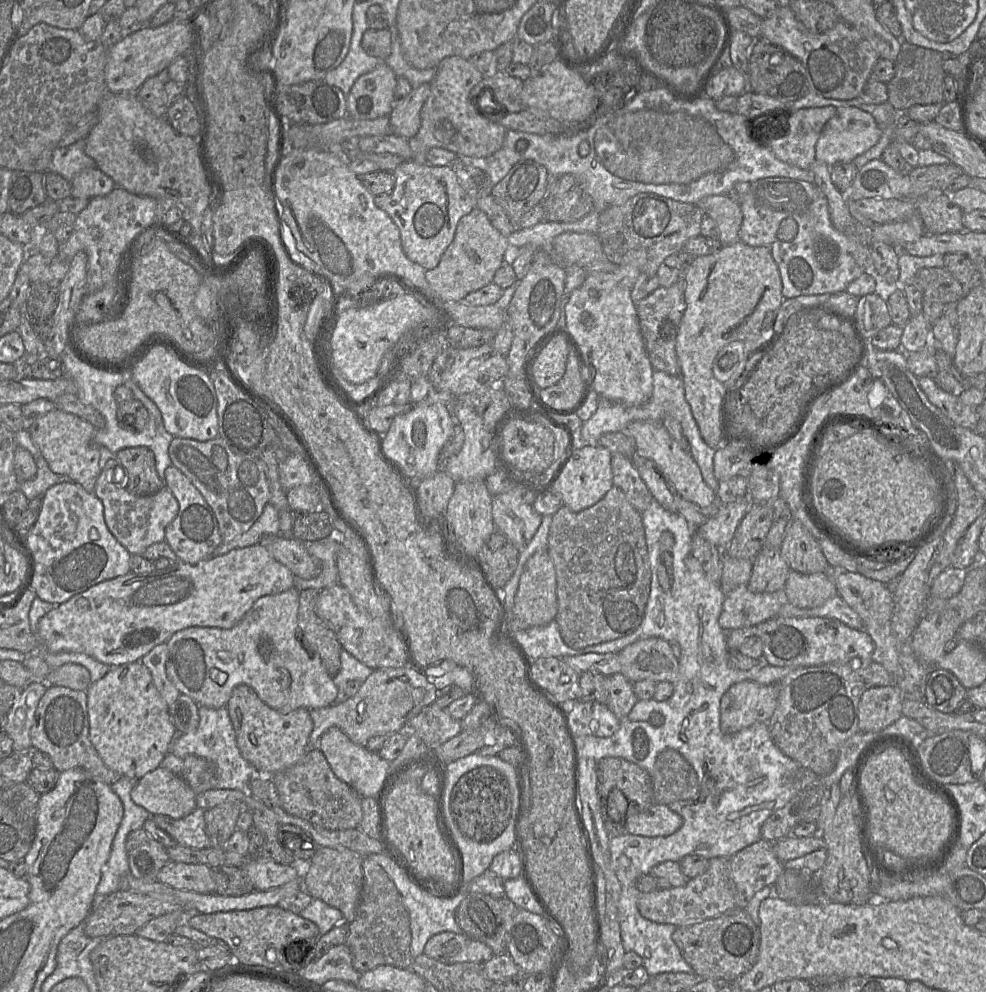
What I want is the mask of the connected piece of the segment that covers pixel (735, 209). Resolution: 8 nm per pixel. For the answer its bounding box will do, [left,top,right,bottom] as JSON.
[695,195,743,245]

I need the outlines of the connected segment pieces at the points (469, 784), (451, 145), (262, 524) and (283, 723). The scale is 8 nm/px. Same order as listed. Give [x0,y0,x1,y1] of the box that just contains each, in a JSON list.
[[444,753,517,883],[413,56,507,158],[210,503,279,557],[226,685,313,776]]

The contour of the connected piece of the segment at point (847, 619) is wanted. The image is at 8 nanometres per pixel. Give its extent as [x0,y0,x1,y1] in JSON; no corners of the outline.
[778,594,864,630]

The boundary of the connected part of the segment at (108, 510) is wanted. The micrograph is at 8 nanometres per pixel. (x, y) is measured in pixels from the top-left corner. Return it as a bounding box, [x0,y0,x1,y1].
[94,458,179,555]

